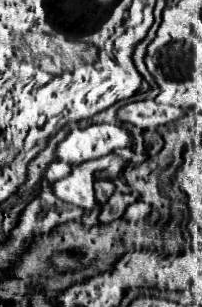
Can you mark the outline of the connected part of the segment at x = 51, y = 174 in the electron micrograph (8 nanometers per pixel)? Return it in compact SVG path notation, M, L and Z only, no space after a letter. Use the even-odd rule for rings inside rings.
M56 161L46 169L46 179L48 181L56 181L56 179L62 179L66 175L68 175L68 165L64 161Z

